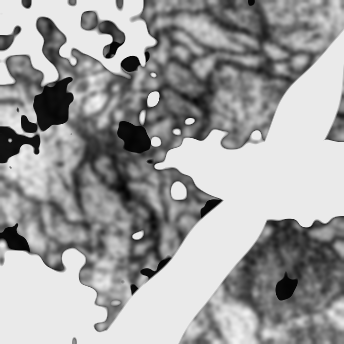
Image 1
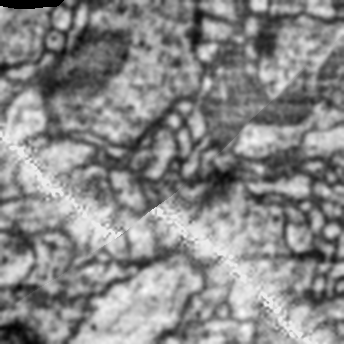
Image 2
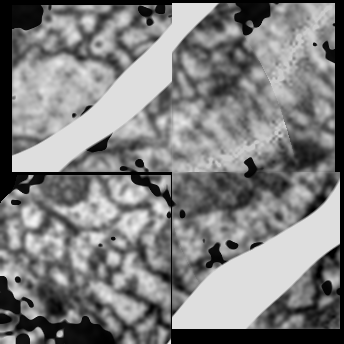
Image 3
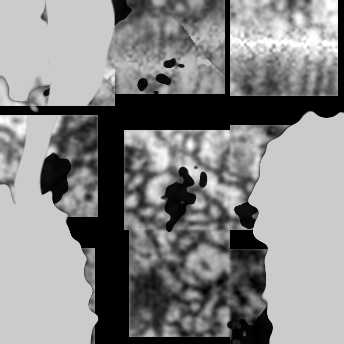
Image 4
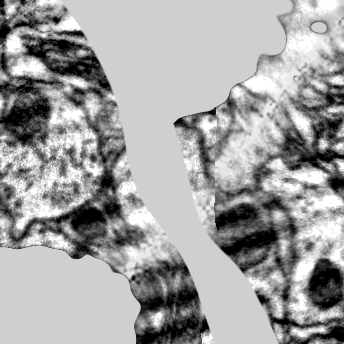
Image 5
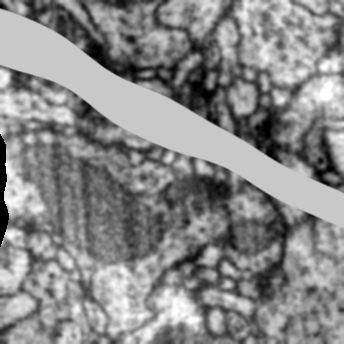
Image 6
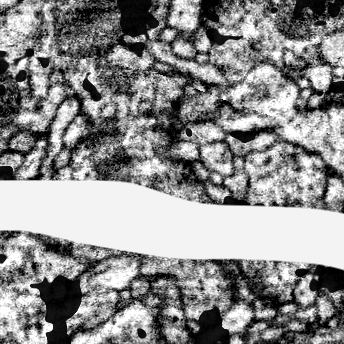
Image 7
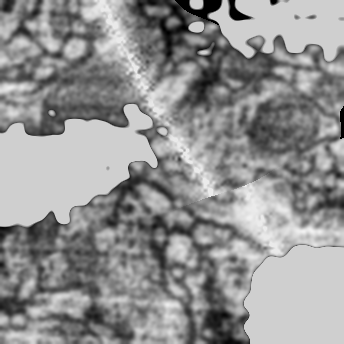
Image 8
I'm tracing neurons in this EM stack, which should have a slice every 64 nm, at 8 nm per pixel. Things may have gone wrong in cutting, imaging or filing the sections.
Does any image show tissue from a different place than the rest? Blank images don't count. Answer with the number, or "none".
5

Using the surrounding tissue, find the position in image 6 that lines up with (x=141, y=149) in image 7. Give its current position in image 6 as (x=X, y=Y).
(x=238, y=204)

